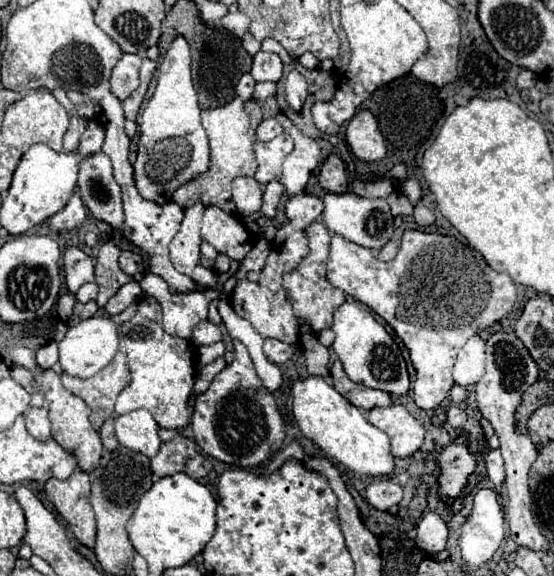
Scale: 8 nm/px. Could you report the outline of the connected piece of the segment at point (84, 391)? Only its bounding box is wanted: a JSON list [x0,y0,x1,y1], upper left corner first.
[61,352,129,430]

